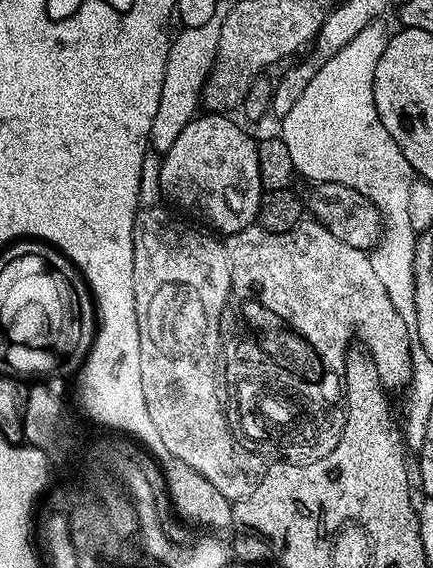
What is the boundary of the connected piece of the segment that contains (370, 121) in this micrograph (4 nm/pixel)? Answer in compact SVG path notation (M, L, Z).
M380 18L371 22L351 39L347 46L327 59L315 74L315 78L307 83L307 88L296 99L291 110L280 117L279 139L287 146L287 154L291 154L293 170L298 177L306 176L307 179L313 180L309 182L317 184L342 184L351 186L351 190L359 190L363 198L367 198L381 211L382 217L393 216L393 228L404 230L397 232L397 236L402 236L411 228L407 208L411 202L411 186L415 182L415 173L405 155L401 153L395 138L391 138L387 126L383 126L373 93L375 70L379 66L379 58L383 58L383 50L387 50L391 35L391 27L389 28L386 20Z

